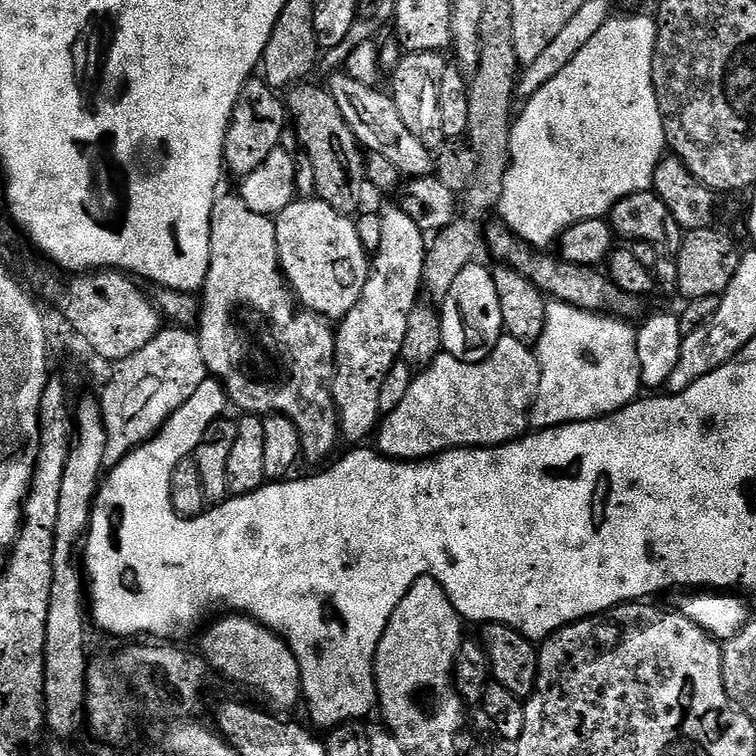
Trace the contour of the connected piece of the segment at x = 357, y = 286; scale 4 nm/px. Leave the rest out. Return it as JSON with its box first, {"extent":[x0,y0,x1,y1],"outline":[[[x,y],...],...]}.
{"extent":[275,198,370,322],"outline":[[[319,198],[293,200],[275,221],[280,271],[293,297],[317,316],[332,322],[343,320],[362,298],[370,267],[369,253],[358,238],[355,223]]]}

